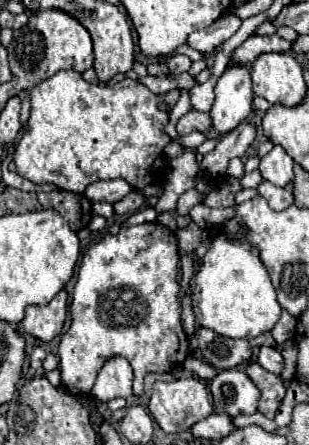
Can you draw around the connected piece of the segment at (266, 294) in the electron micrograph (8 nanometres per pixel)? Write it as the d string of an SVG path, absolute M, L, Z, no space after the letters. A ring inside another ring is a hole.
M218 229L212 235L202 265L194 275L192 309L202 327L232 339L252 339L260 333L272 331L282 311L270 275L260 257L252 251L252 243L240 235L232 237L232 233L224 229Z

